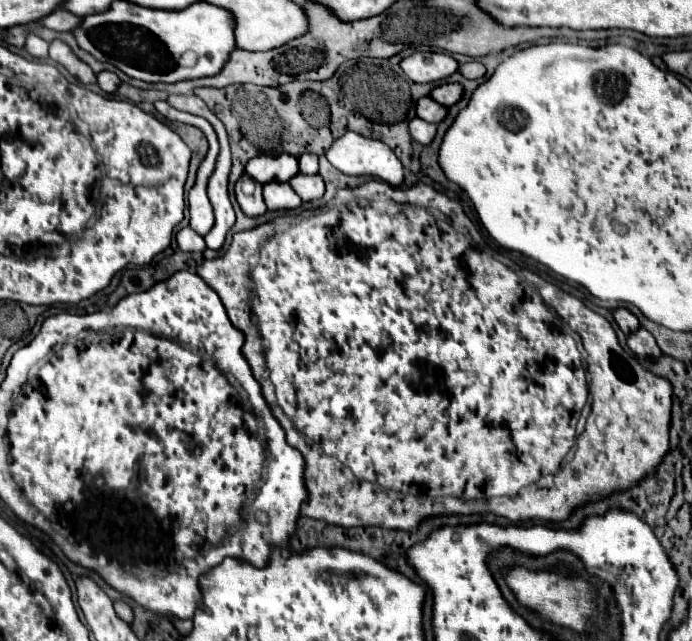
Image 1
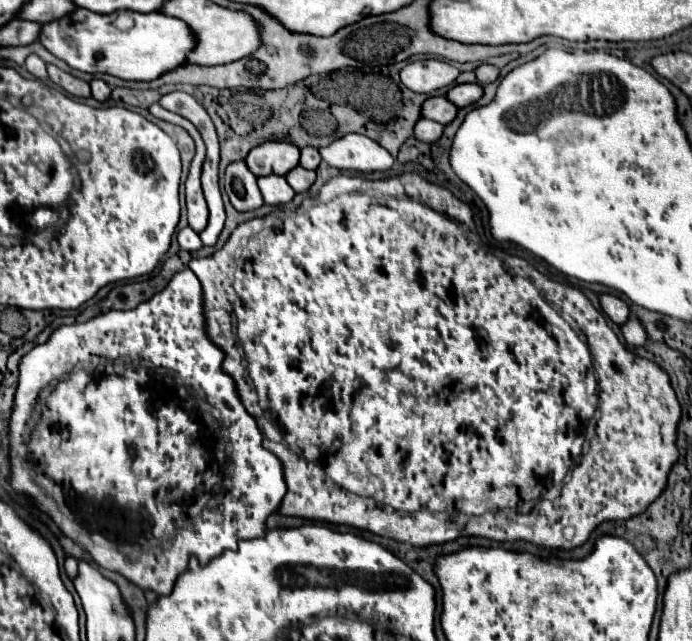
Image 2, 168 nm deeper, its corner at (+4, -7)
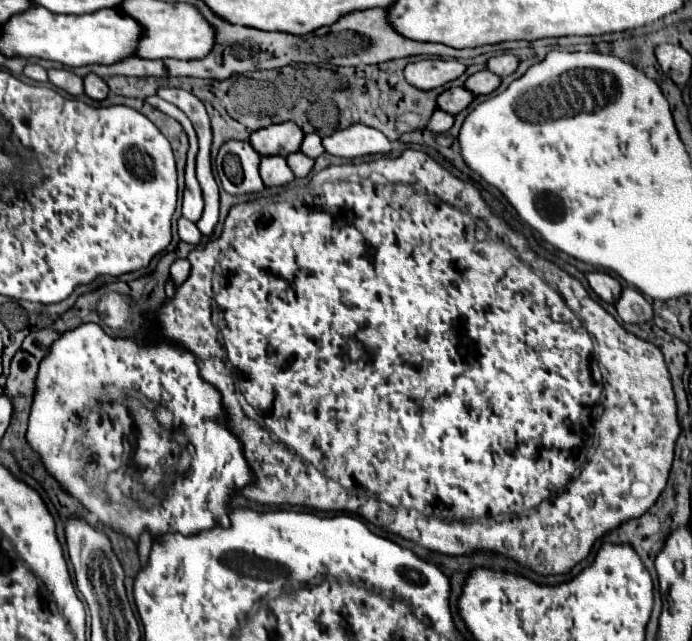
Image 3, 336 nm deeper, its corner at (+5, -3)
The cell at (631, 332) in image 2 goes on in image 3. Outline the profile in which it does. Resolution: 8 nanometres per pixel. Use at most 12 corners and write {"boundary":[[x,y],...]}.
{"boundary":[[624,288],[616,302],[624,322],[652,318],[650,302],[634,288]]}

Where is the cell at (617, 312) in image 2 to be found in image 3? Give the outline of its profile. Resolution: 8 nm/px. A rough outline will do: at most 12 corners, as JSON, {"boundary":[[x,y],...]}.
{"boundary":[[586,272],[590,288],[614,304],[622,286],[608,272]]}

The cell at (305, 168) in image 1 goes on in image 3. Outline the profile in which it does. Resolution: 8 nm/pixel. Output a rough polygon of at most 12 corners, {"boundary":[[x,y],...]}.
{"boundary":[[306,134],[300,150],[310,158],[324,154],[320,136]]}

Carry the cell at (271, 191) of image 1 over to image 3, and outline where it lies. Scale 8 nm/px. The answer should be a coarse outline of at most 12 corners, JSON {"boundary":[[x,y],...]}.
{"boundary":[[262,156],[260,176],[266,186],[294,180],[284,156]]}

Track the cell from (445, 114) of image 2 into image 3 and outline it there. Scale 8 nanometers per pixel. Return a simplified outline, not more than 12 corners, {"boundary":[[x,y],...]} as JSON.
{"boundary":[[466,88],[440,94],[440,110],[458,114],[474,100]]}

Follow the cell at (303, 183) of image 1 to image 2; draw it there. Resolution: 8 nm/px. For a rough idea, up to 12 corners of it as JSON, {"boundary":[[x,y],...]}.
{"boundary":[[297,166],[287,178],[297,194],[307,192],[315,172]]}

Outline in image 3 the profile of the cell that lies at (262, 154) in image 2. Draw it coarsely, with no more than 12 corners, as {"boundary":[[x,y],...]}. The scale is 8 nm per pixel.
{"boundary":[[294,122],[252,132],[260,156],[300,150],[304,132]]}

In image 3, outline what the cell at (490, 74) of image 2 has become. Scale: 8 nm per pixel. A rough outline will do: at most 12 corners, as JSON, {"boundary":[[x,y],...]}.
{"boundary":[[512,54],[494,56],[488,70],[498,76],[516,72],[518,58]]}

